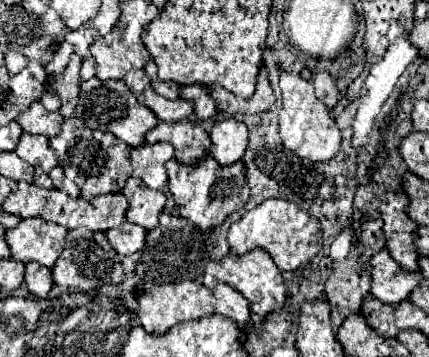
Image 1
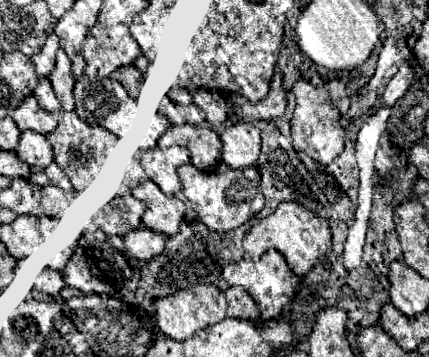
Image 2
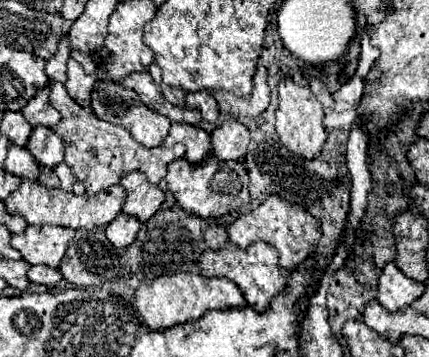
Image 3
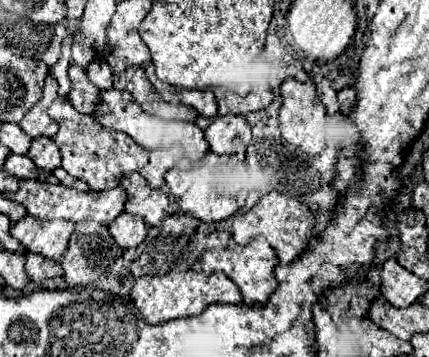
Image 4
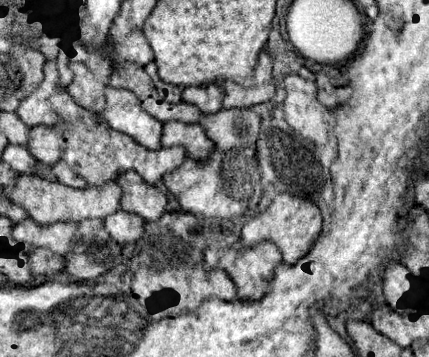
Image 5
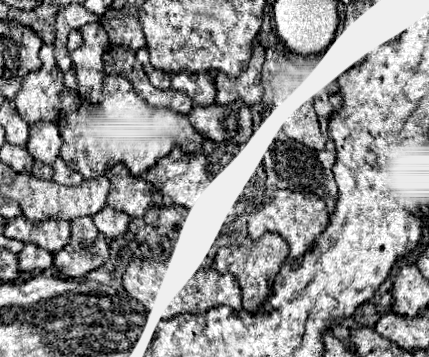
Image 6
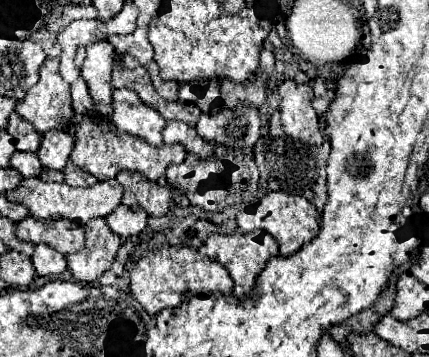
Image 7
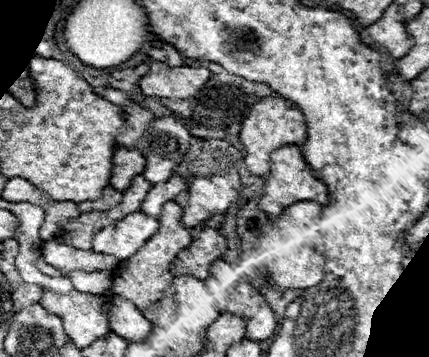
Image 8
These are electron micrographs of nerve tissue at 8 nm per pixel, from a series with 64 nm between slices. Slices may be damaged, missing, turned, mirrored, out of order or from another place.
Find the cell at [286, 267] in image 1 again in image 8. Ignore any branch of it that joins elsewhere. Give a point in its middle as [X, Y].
[273, 121]

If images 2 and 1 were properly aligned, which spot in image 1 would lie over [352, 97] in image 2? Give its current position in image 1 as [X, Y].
[341, 92]

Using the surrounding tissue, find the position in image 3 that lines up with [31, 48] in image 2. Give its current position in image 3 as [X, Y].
[43, 51]

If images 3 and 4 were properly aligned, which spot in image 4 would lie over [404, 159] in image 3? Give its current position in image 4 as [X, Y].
[411, 159]

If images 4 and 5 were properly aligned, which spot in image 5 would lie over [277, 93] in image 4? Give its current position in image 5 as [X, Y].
[281, 86]

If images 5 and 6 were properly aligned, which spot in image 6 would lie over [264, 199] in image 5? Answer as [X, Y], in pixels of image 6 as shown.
[267, 196]

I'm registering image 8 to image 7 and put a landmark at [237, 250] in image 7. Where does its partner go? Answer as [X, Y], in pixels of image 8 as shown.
[284, 185]

